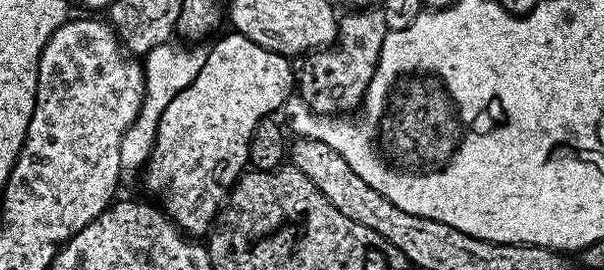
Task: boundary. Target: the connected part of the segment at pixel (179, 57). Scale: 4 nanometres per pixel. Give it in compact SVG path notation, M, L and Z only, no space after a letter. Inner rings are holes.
M195 43L190 47L186 44L183 44L184 46L175 44L158 45L145 54L145 64L143 65L143 105L139 109L135 121L128 127L121 139L121 159L124 166L146 166L147 158L151 155L151 149L155 146L155 132L165 107L169 107L169 103L173 103L175 96L181 91L185 91L185 87L189 87L189 83L193 83L193 79L197 79L201 67L205 67L208 50L206 44Z

